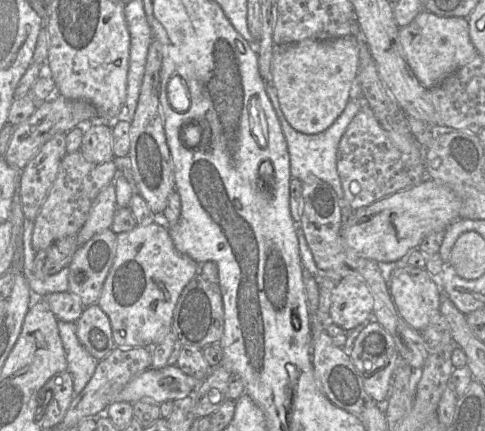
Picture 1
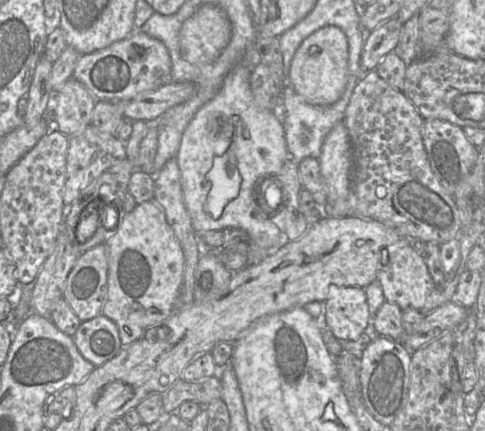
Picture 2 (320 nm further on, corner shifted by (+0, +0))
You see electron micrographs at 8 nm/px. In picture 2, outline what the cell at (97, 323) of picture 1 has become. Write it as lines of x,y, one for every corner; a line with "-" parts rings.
103,313
82,321
73,336
81,355
94,366
101,366
121,349
117,325

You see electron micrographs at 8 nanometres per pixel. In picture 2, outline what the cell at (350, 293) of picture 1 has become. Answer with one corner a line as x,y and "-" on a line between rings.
362,287
336,289
323,302
323,324
339,341
355,341
372,318

